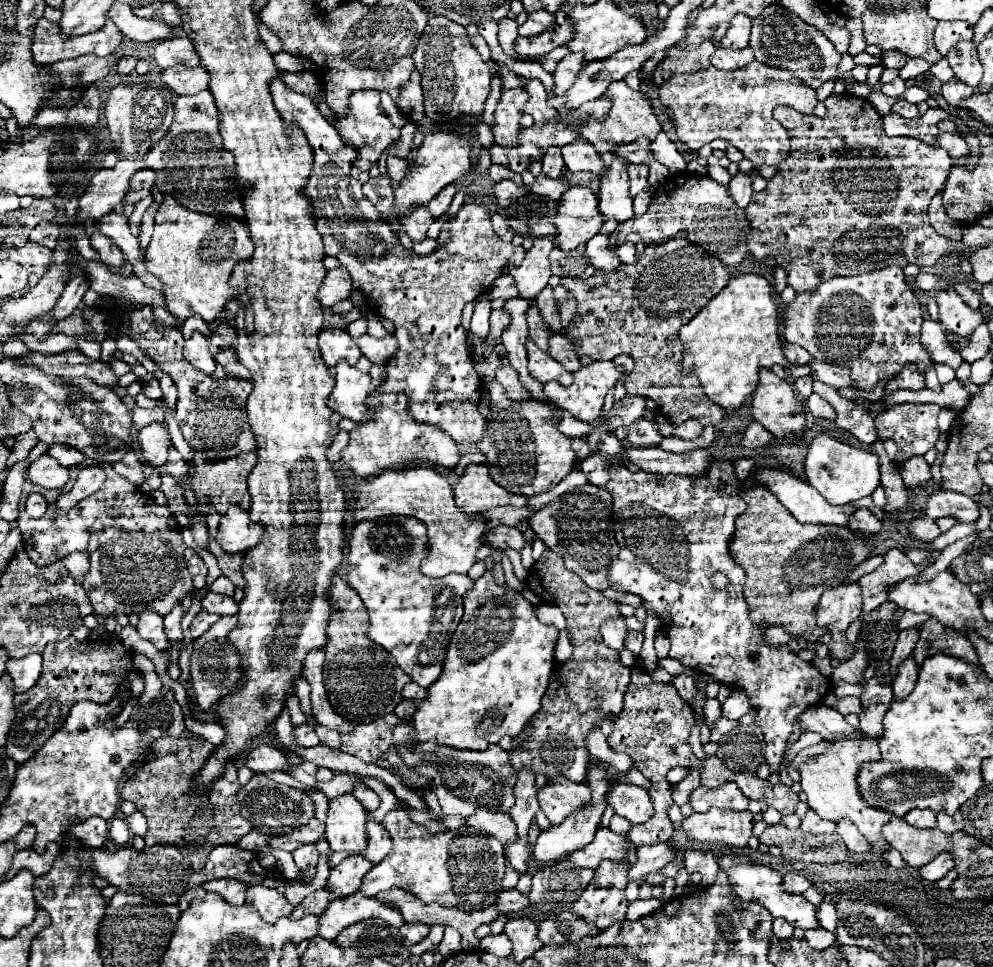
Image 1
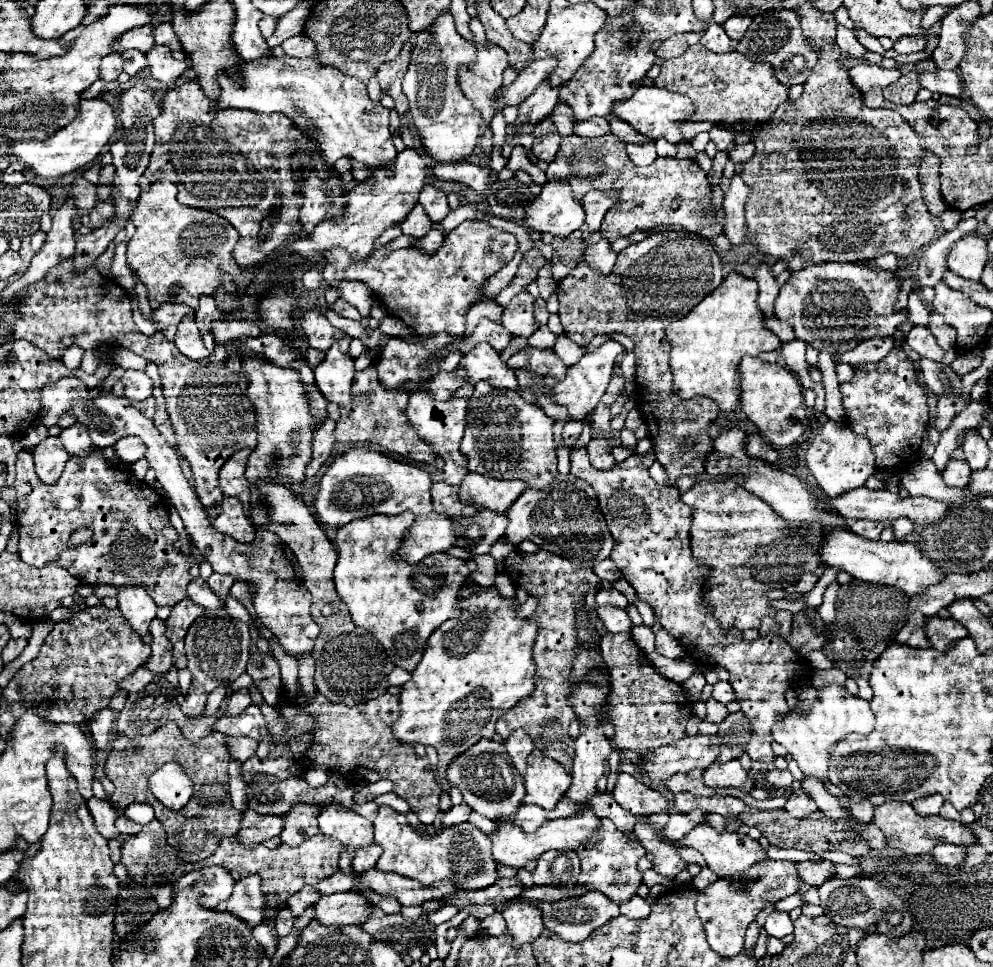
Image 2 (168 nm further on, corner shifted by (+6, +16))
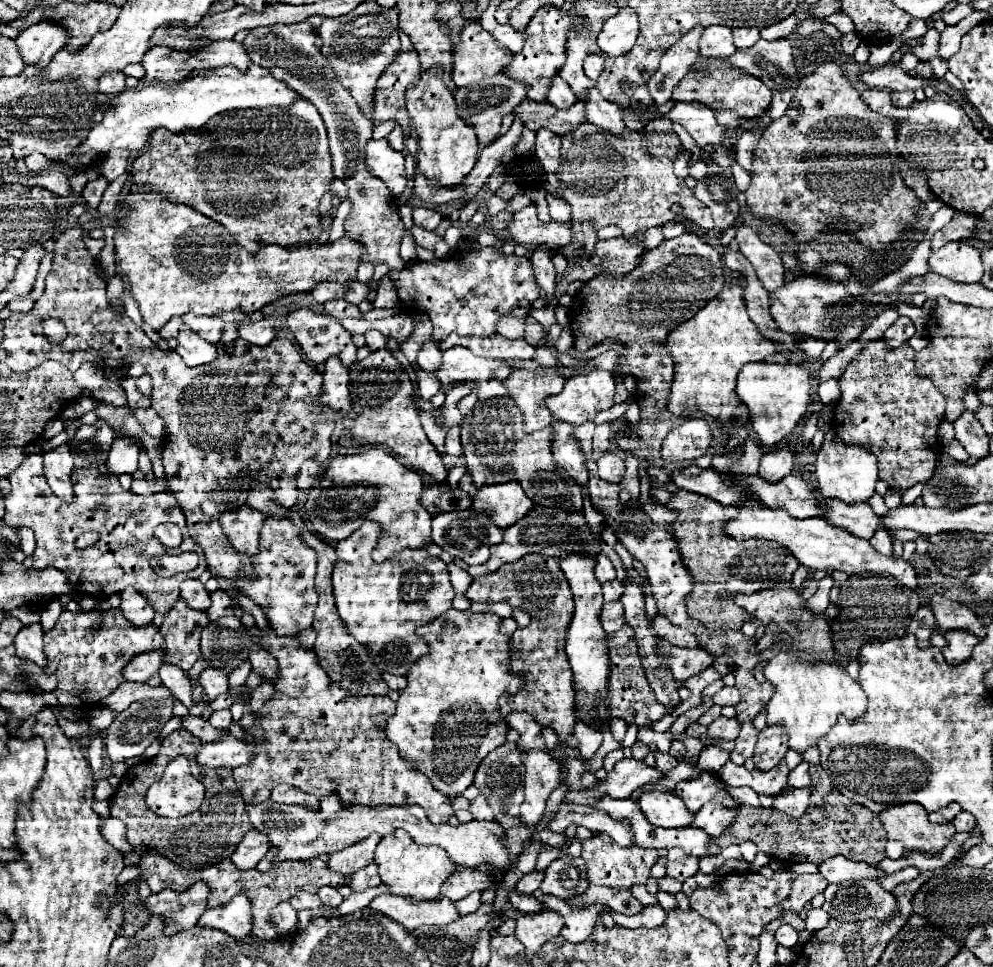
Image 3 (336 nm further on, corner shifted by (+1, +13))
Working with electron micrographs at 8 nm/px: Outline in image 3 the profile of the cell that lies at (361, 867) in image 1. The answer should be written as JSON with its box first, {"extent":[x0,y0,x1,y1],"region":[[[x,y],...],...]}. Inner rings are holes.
{"extent":[317,887,343,907],"region":[[[321,887],[317,895],[321,897],[323,905],[329,905],[329,907],[337,907],[337,905],[343,903],[343,895],[335,887]]]}

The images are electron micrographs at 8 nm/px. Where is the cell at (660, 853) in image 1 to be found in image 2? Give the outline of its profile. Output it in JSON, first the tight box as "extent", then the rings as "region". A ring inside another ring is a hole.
{"extent":[664,808,704,840],"region":[[[696,808],[692,812],[684,812],[684,814],[672,810],[670,820],[664,828],[664,836],[670,840],[680,840],[680,836],[686,836],[694,826],[704,822],[702,816],[704,816],[704,810],[700,810],[700,808]]]}

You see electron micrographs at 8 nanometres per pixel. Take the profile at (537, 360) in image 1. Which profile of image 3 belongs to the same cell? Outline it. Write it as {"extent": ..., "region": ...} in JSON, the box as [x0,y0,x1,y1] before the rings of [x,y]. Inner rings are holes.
{"extent":[505,369,565,433],"region":[[[517,369],[505,379],[509,397],[515,399],[517,407],[525,415],[525,433],[543,429],[553,421],[549,409],[545,407],[545,397],[561,393],[563,385],[565,377],[557,371],[539,375],[527,369]]]}

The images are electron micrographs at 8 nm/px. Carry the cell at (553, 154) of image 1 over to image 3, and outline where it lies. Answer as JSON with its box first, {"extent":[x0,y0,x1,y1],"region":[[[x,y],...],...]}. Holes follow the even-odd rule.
{"extent":[535,129,561,171],"region":[[[549,129],[537,131],[537,145],[535,157],[539,159],[543,171],[557,171],[559,167],[559,151],[561,151],[561,137]]]}

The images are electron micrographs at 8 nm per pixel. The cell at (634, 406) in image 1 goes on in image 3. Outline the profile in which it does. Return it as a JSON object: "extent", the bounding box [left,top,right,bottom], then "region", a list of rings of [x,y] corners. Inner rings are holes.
{"extent":[593,423,613,459],"region":[[[603,423],[603,425],[597,425],[595,429],[595,435],[593,435],[593,457],[597,459],[603,451],[607,451],[611,447],[611,441],[613,441],[613,431],[609,427],[609,423]]]}

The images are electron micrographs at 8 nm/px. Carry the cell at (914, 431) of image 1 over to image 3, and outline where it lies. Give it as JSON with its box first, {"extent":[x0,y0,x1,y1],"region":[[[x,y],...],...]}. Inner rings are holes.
{"extent":[833,337,945,491],"region":[[[883,337],[869,343],[859,355],[853,357],[845,373],[839,377],[841,399],[835,403],[835,419],[833,431],[837,437],[849,445],[861,443],[869,447],[879,459],[879,477],[887,481],[891,489],[905,491],[915,483],[925,483],[931,479],[935,461],[939,457],[941,445],[937,441],[937,427],[943,421],[945,413],[945,397],[933,383],[921,375],[915,375],[915,367],[911,365],[913,353],[905,351],[907,345],[901,345],[895,351],[885,351]]]}

